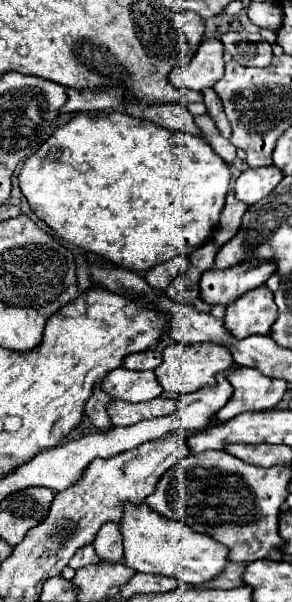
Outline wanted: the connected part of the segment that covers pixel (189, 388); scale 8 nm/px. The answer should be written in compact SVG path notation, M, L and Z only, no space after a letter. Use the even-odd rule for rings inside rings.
M196 342L196 344L186 344L186 346L184 344L170 344L162 354L164 354L164 360L154 372L156 372L162 388L166 392L176 394L176 396L192 394L200 388L214 386L216 374L228 370L234 364L230 350L226 346L214 344L214 342Z

